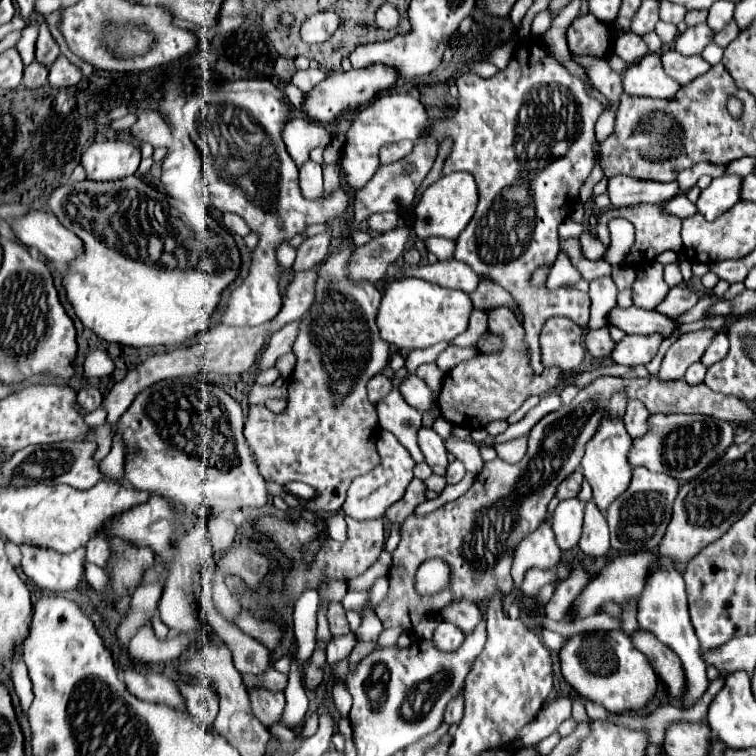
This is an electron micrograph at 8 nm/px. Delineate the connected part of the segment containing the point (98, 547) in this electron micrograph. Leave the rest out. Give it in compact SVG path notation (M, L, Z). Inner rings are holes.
M91 539L87 543L87 561L89 563L95 563L99 567L105 567L107 561L109 561L109 555L111 555L111 549L105 541L99 541L99 539Z

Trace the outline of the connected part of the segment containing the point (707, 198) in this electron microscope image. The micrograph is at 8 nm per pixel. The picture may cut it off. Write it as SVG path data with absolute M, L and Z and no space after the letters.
M723 175L713 179L711 185L701 191L701 197L697 201L697 211L707 221L715 221L719 215L723 215L739 201L741 183L743 183L743 177L739 175Z

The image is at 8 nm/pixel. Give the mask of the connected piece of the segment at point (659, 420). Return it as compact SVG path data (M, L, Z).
M651 415L649 417L649 433L641 439L633 441L629 463L643 465L657 473L667 473L679 481L695 479L705 467L717 461L733 443L733 427L729 423L719 421L707 415Z

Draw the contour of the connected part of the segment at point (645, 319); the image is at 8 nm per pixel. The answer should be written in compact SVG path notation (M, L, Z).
M629 307L629 309L613 309L609 315L609 323L623 329L627 335L647 335L647 333L659 333L665 339L671 337L677 331L677 321L657 313L657 311L647 311L639 307Z

